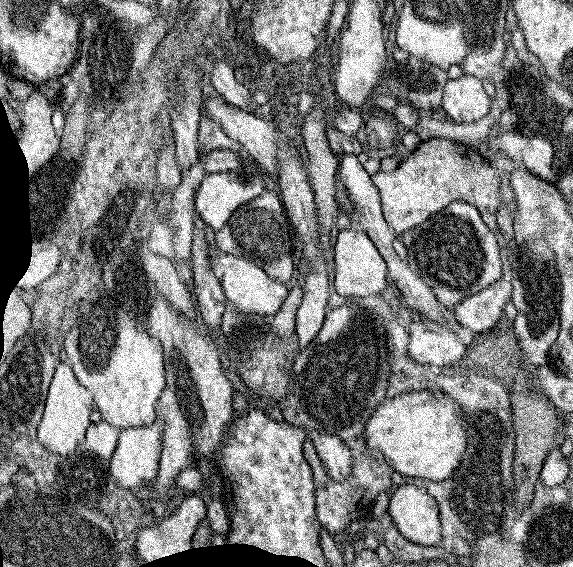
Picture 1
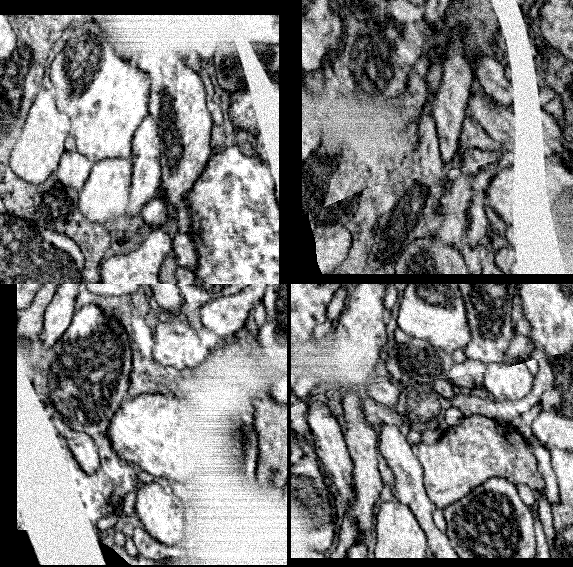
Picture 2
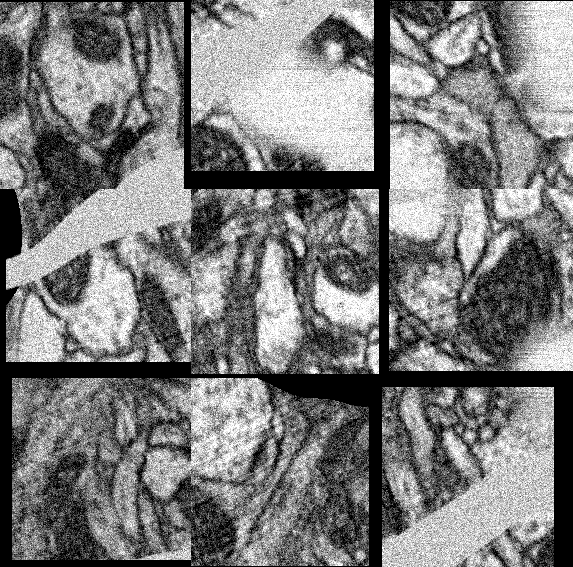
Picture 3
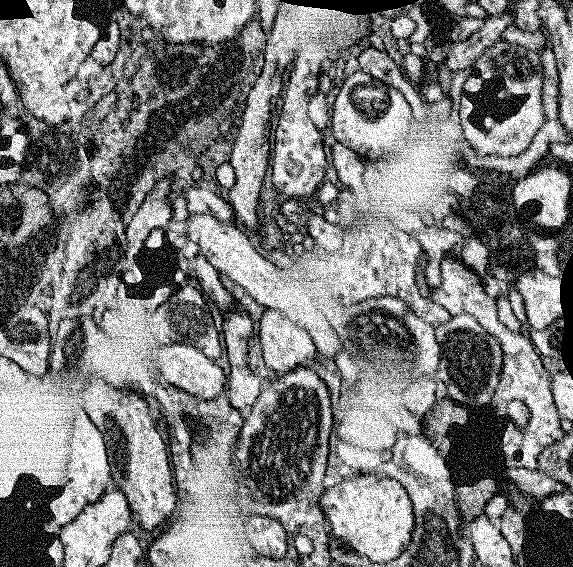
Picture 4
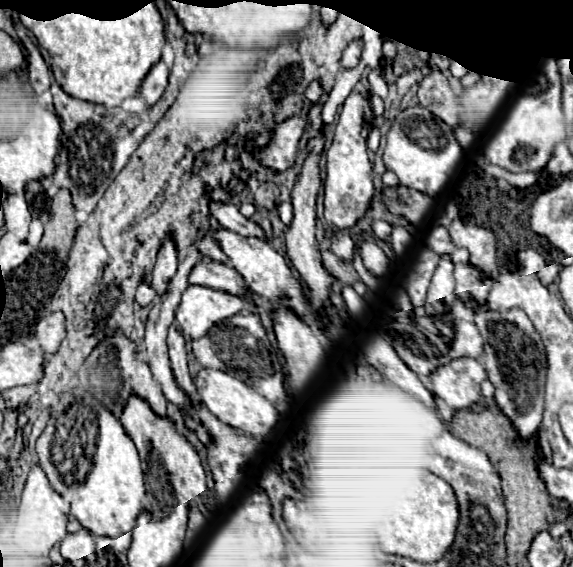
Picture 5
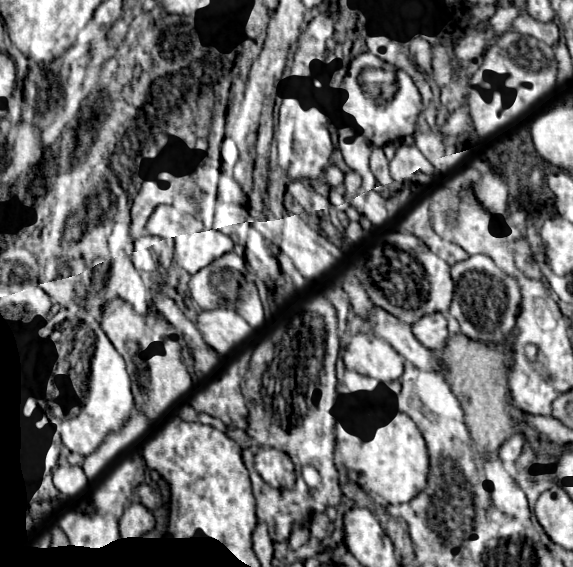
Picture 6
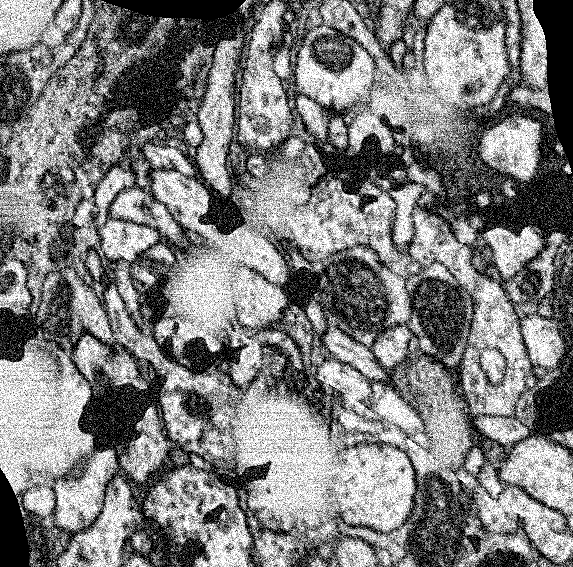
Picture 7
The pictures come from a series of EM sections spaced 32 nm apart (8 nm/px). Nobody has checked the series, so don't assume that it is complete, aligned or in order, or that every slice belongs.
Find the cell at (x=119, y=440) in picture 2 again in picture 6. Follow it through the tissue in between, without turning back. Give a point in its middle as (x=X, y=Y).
(x=387, y=450)

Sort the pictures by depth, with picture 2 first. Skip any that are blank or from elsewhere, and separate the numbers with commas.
2, 1, 3, 5, 7, 4, 6

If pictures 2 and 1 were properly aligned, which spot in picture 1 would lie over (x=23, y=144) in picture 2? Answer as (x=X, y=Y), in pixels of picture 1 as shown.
(x=48, y=419)

